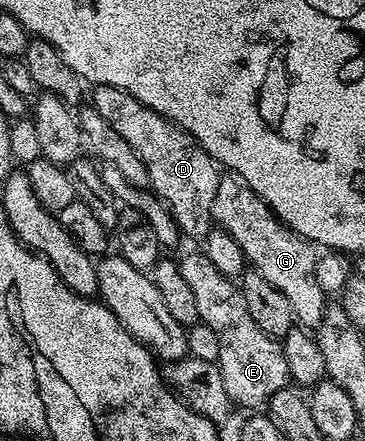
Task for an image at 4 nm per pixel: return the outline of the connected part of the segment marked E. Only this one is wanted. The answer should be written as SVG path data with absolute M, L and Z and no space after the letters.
M203 251L188 252L184 257L179 257L178 263L182 278L186 278L186 286L190 286L190 290L194 294L194 306L198 306L198 314L203 327L208 327L216 335L217 357L215 356L215 359L220 365L220 373L222 374L222 382L226 386L226 394L232 400L233 405L240 407L241 404L244 408L252 408L248 410L259 409L256 408L259 404L260 407L267 405L271 396L278 394L278 390L287 388L290 384L281 341L275 336L268 336L262 330L258 330L254 318L250 318L250 310L246 310L244 293L229 277L221 274L218 266L214 266L214 262L210 262L210 258L205 256Z

